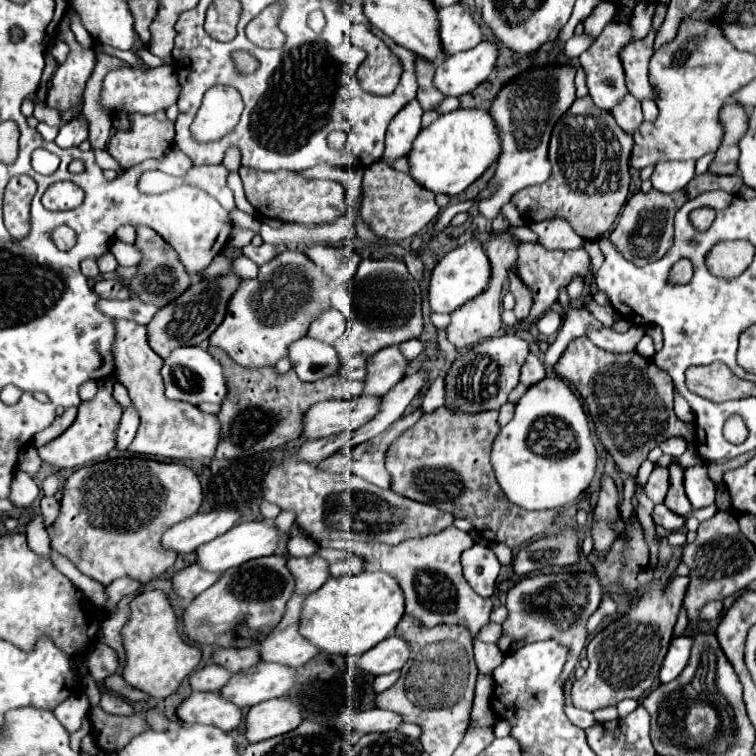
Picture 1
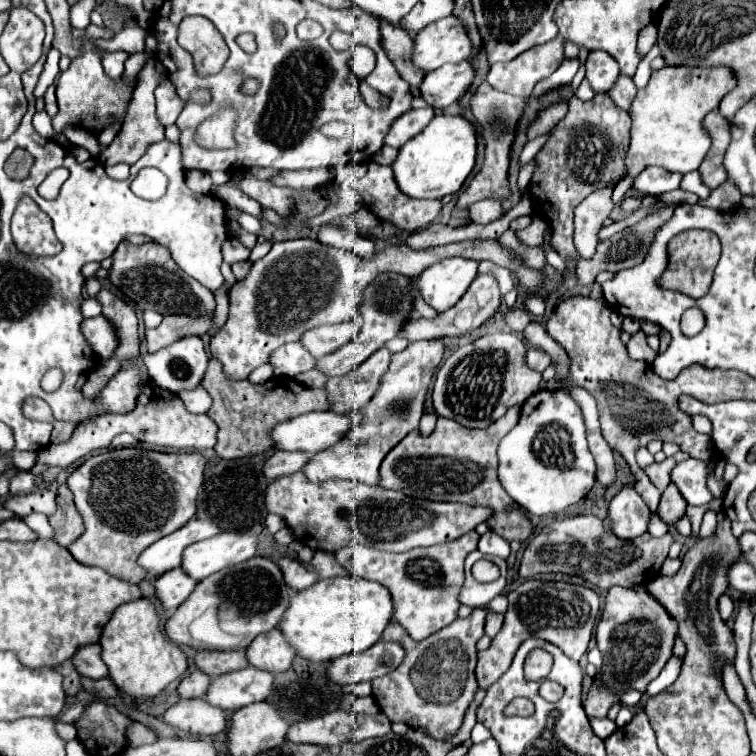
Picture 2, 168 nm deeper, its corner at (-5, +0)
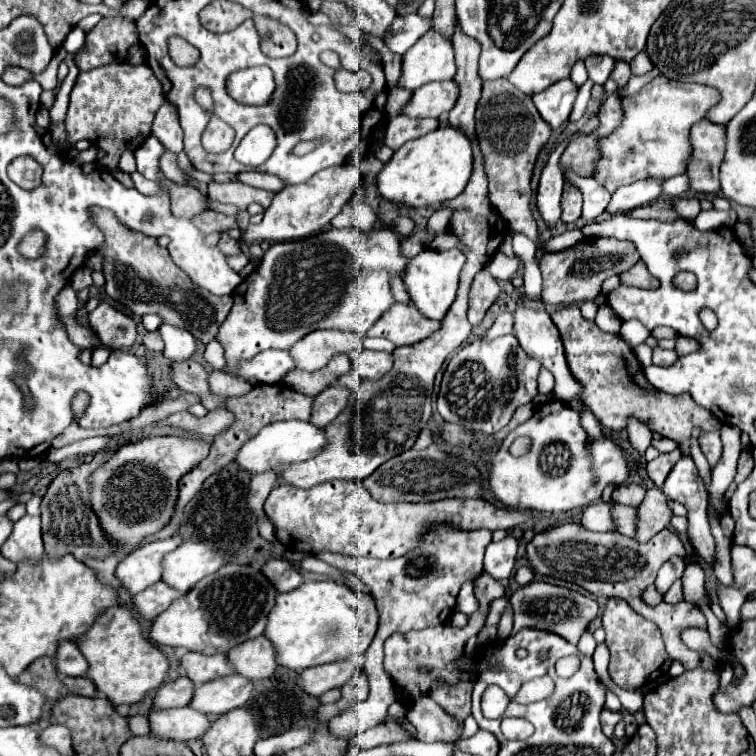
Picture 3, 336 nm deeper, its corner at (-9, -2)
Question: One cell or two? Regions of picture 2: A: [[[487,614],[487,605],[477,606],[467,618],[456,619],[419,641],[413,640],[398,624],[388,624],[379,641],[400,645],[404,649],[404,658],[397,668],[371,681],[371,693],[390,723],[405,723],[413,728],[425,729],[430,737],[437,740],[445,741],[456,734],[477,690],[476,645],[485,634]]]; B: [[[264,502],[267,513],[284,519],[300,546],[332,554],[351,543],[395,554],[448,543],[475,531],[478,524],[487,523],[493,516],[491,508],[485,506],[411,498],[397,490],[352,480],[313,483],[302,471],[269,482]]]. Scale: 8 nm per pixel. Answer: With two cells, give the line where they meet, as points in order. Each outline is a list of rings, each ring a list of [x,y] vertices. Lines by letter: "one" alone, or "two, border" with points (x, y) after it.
A: one
B: one

